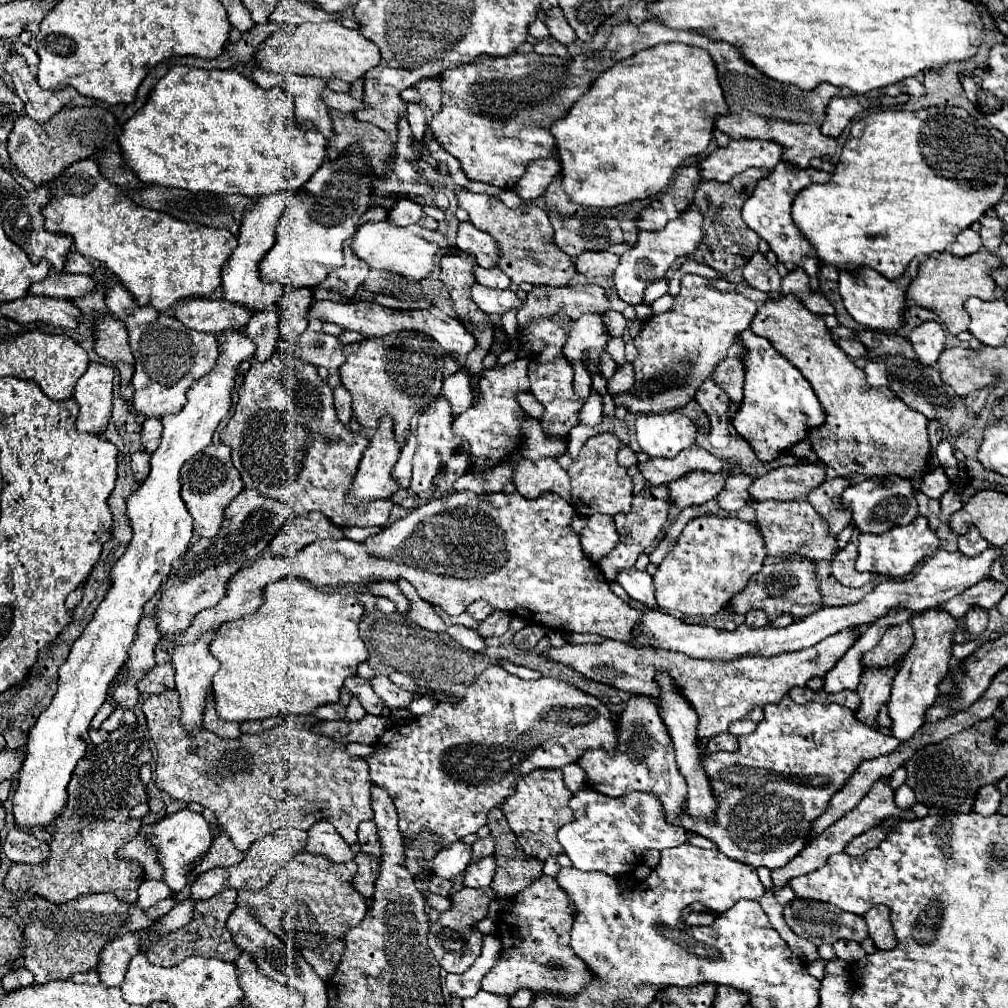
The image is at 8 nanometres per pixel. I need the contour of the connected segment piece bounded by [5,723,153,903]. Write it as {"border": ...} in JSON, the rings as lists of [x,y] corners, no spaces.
{"border":[[[139,723],[115,729],[107,741],[95,747],[91,757],[83,757],[73,771],[67,805],[47,829],[53,835],[49,859],[41,865],[15,863],[5,879],[5,889],[37,893],[53,903],[65,903],[89,893],[115,893],[117,899],[135,903],[137,887],[143,883],[143,869],[137,861],[119,859],[117,851],[141,829],[141,821],[129,819],[127,813],[133,805],[147,801],[139,767],[149,763],[151,757],[149,735]]]}

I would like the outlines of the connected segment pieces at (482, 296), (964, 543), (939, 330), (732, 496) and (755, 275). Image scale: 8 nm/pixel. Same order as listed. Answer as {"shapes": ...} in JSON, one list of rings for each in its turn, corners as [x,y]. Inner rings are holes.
{"shapes":[[[[479,283],[473,285],[471,289],[471,297],[477,303],[477,307],[485,313],[497,313],[497,315],[505,315],[511,309],[521,309],[523,301],[517,297],[517,293],[513,289],[491,289],[491,287],[483,287]]],[[[971,525],[965,535],[959,535],[959,551],[969,555],[969,557],[975,557],[975,555],[983,553],[987,547],[989,547],[989,541],[985,541],[979,535],[979,529],[975,525]]],[[[927,321],[909,333],[909,341],[915,347],[915,353],[923,365],[937,363],[941,351],[945,349],[945,339],[947,331],[937,321]]],[[[741,473],[741,477],[729,475],[723,491],[717,495],[717,501],[719,501],[721,509],[737,511],[737,509],[743,509],[743,507],[751,505],[749,503],[749,485],[755,479],[757,479],[757,475],[745,475],[745,473]]],[[[759,251],[743,267],[743,279],[751,287],[761,289],[761,291],[767,291],[767,293],[781,289],[781,275],[779,275],[779,271]]]]}

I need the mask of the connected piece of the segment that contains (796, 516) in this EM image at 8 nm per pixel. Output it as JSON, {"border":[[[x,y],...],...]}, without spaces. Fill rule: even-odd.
{"border":[[[759,501],[751,505],[757,515],[757,525],[763,529],[765,549],[769,555],[799,553],[813,561],[833,559],[837,553],[837,537],[829,533],[827,521],[807,501]]]}

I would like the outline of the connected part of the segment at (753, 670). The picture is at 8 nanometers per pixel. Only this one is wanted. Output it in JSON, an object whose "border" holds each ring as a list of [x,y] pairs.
{"border":[[[845,629],[835,633],[833,637],[823,639],[815,647],[801,649],[797,653],[779,653],[777,657],[745,655],[733,661],[701,661],[685,657],[683,653],[673,653],[655,647],[633,647],[621,641],[603,641],[587,645],[565,643],[563,647],[549,647],[549,651],[539,653],[537,657],[549,663],[563,663],[593,681],[613,685],[631,695],[643,693],[651,697],[659,695],[653,675],[657,669],[665,669],[679,685],[681,693],[689,697],[689,703],[699,715],[697,735],[701,739],[709,739],[713,735],[725,733],[733,721],[747,717],[753,707],[779,703],[789,693],[789,689],[807,687],[807,681],[815,677],[825,677],[825,673],[851,649],[857,637],[859,629]]]}

